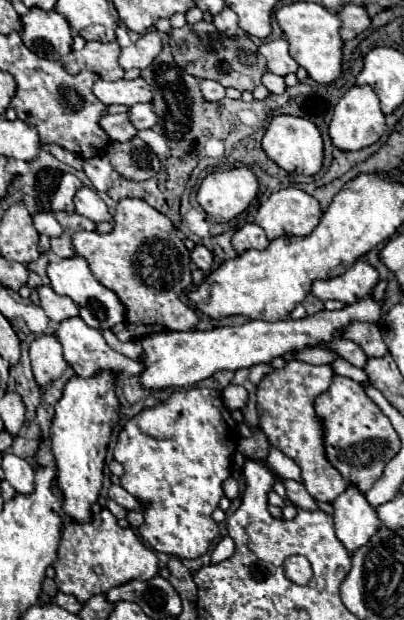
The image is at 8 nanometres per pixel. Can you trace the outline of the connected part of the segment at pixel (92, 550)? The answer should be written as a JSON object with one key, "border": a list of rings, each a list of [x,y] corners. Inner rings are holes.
{"border":[[[102,508],[98,514],[92,516],[90,522],[76,522],[68,520],[62,528],[62,538],[58,546],[58,558],[52,564],[56,576],[54,582],[60,592],[72,594],[78,602],[88,602],[96,594],[104,594],[114,586],[122,586],[130,580],[150,580],[158,574],[158,558],[152,550],[148,550],[142,540],[136,536],[132,528],[120,528],[118,520],[110,514],[108,508]]]}

